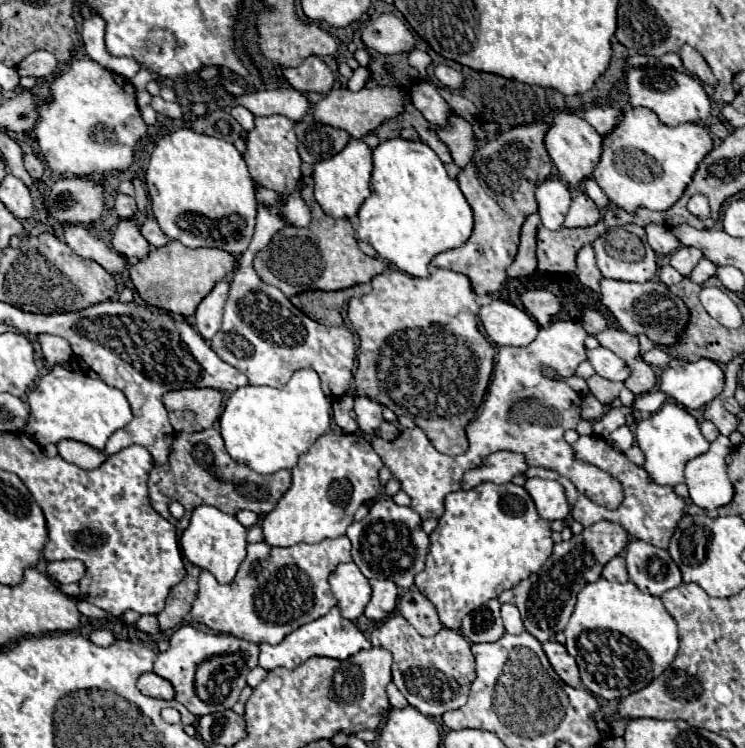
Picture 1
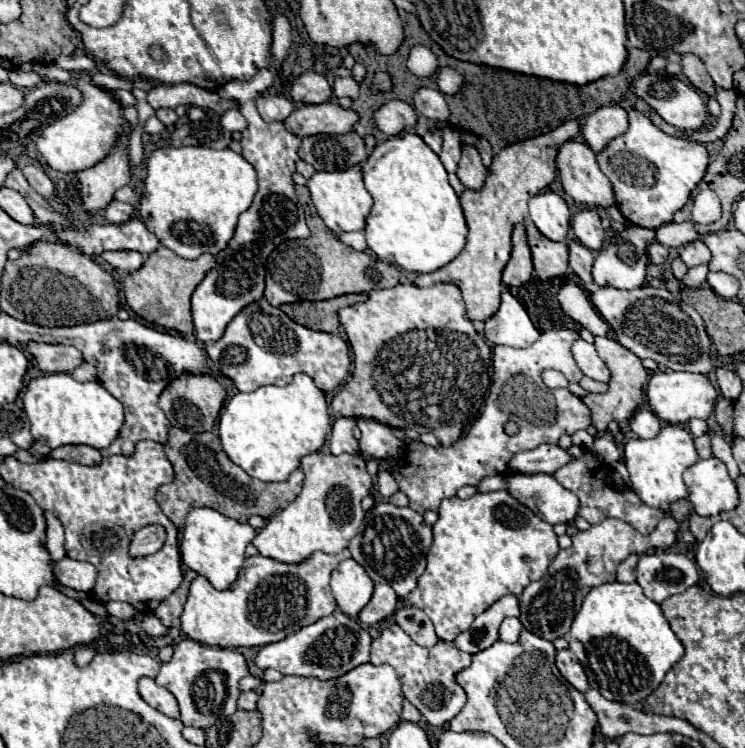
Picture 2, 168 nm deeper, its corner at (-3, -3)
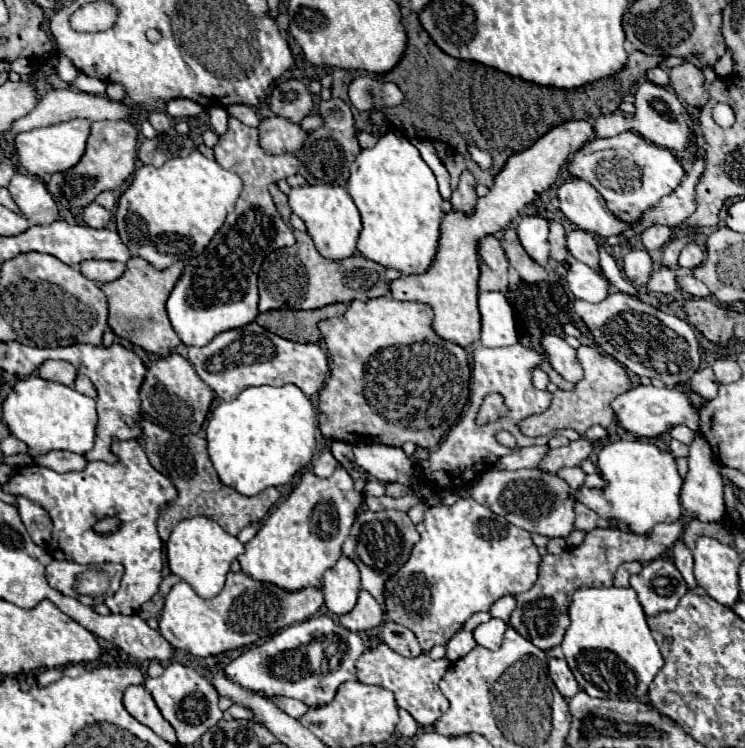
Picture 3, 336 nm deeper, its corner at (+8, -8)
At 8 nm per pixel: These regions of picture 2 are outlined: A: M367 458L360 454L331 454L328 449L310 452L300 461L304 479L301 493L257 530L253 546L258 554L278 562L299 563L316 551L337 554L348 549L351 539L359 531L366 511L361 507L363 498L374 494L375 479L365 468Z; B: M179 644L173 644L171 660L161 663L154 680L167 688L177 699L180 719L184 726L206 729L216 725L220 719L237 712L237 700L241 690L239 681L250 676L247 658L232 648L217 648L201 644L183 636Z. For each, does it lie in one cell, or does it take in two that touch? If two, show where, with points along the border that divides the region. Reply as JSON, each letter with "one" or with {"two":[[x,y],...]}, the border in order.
{"A":"one","B":"one"}

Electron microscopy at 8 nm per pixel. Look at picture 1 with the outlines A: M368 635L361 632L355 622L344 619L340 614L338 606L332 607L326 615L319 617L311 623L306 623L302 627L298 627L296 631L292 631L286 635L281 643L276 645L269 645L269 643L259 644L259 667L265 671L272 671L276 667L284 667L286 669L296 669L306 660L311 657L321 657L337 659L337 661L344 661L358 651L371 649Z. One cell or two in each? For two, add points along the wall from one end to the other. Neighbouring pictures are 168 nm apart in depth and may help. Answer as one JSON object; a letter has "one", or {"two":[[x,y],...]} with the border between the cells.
{"A":"one"}

